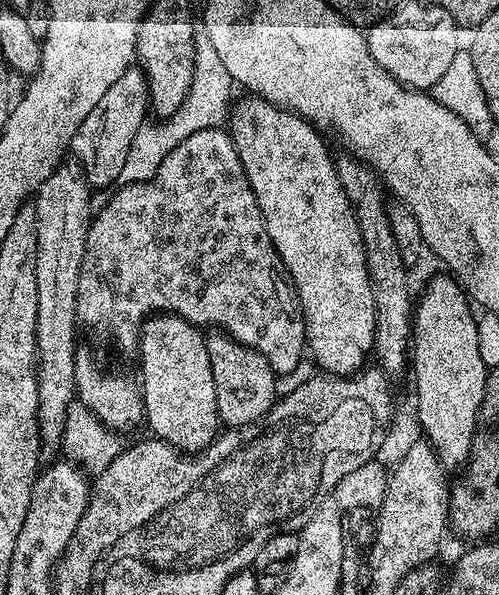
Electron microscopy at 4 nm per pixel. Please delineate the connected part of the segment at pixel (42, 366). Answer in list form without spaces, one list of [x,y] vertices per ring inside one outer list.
[[[69,161],[56,167],[34,196],[38,223],[38,429],[40,446],[45,452],[61,446],[68,406],[76,399],[76,298],[88,230],[94,218],[91,194],[83,171]]]

